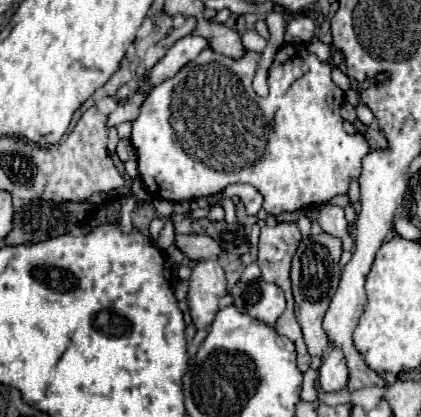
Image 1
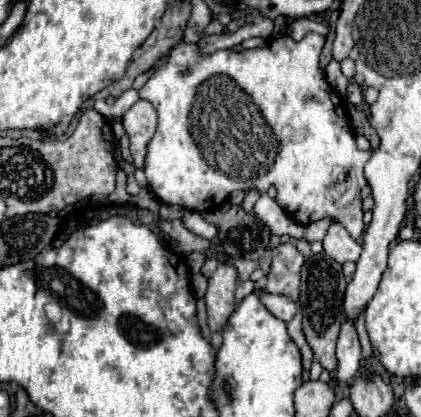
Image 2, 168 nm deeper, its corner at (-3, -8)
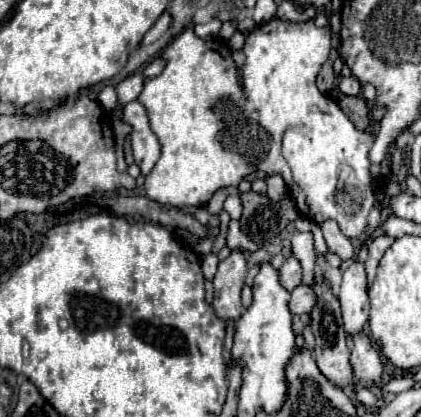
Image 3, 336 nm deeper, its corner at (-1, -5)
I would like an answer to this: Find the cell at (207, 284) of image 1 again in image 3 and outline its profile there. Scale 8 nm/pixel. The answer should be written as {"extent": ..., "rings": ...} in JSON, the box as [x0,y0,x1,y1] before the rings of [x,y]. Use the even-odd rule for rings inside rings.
{"extent":[214,249,248,321],"rings":[[[240,249],[232,251],[232,255],[220,261],[218,271],[214,275],[214,309],[218,317],[226,321],[236,321],[242,315],[240,293],[244,287],[248,267],[246,257]]]}

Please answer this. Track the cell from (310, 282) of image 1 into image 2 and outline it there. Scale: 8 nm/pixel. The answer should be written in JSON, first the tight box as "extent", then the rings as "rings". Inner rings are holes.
{"extent":[300,252,346,372],"rings":[[[326,252],[310,256],[302,266],[302,284],[300,284],[300,306],[302,306],[302,330],[314,352],[314,360],[322,364],[328,372],[336,368],[336,338],[340,332],[340,324],[344,320],[342,298],[346,290],[346,278],[342,274],[342,266],[332,260]]]}

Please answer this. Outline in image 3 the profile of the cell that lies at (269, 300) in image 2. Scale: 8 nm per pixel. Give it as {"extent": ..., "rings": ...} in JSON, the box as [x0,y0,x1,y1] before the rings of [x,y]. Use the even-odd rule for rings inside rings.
{"extent":[290,285,316,315],"rings":[[[298,285],[294,291],[292,291],[292,299],[290,299],[290,311],[294,315],[304,315],[304,313],[310,313],[316,305],[316,293],[312,287],[308,285]]]}

